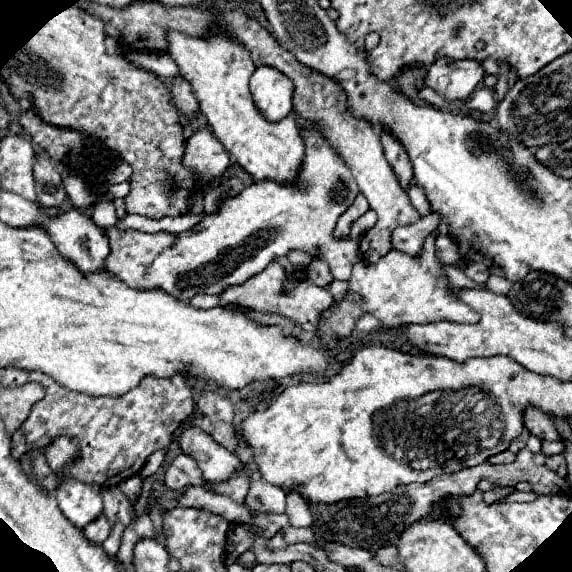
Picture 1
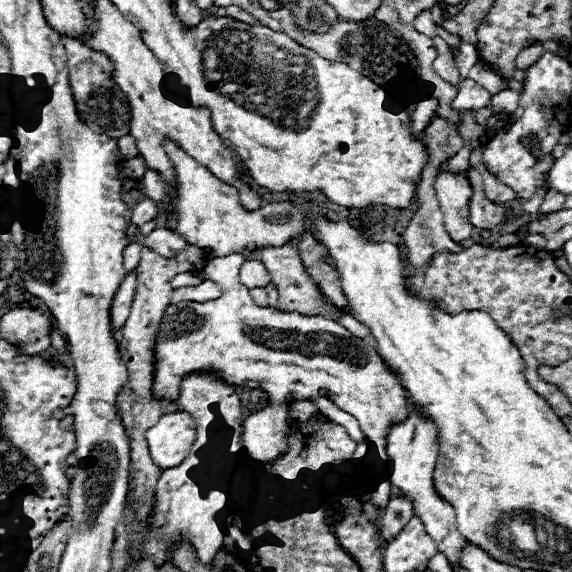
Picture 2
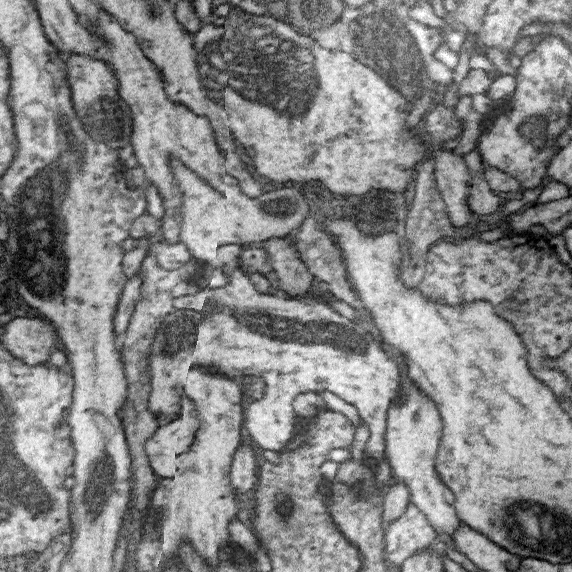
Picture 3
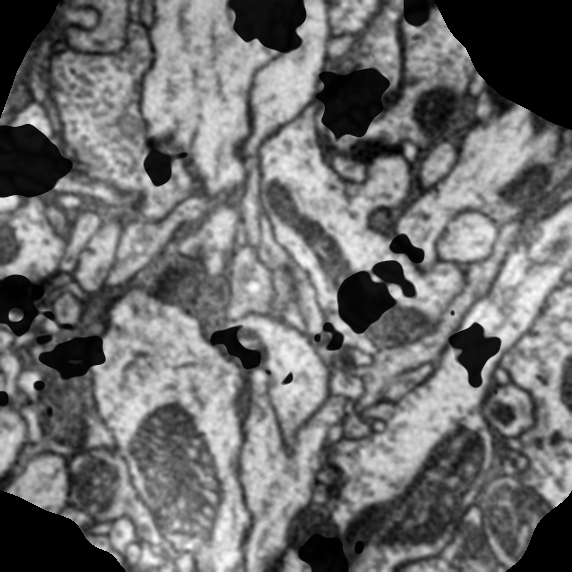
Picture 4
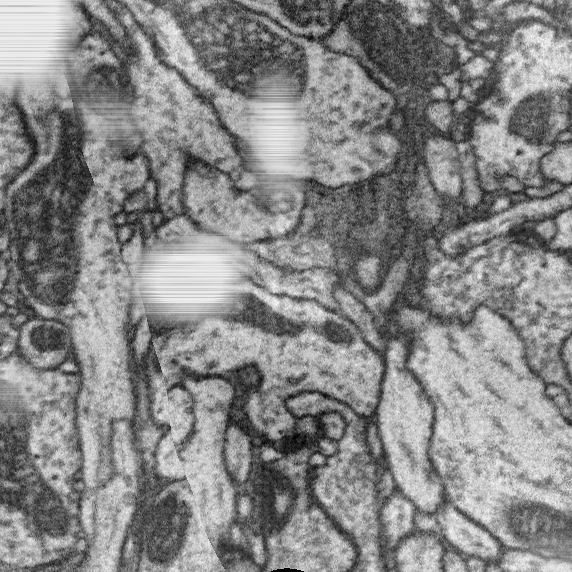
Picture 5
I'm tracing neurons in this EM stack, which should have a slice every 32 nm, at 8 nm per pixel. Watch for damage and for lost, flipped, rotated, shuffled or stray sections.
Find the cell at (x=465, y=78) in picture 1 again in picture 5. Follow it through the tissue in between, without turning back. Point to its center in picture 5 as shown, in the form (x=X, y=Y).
(x=45, y=344)

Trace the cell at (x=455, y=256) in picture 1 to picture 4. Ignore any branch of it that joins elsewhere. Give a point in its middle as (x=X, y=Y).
(x=354, y=427)

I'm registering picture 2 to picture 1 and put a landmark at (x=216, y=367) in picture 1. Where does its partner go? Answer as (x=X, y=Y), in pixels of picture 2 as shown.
(x=392, y=271)

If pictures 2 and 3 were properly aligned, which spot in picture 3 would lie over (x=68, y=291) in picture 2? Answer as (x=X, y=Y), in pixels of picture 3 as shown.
(x=67, y=302)

